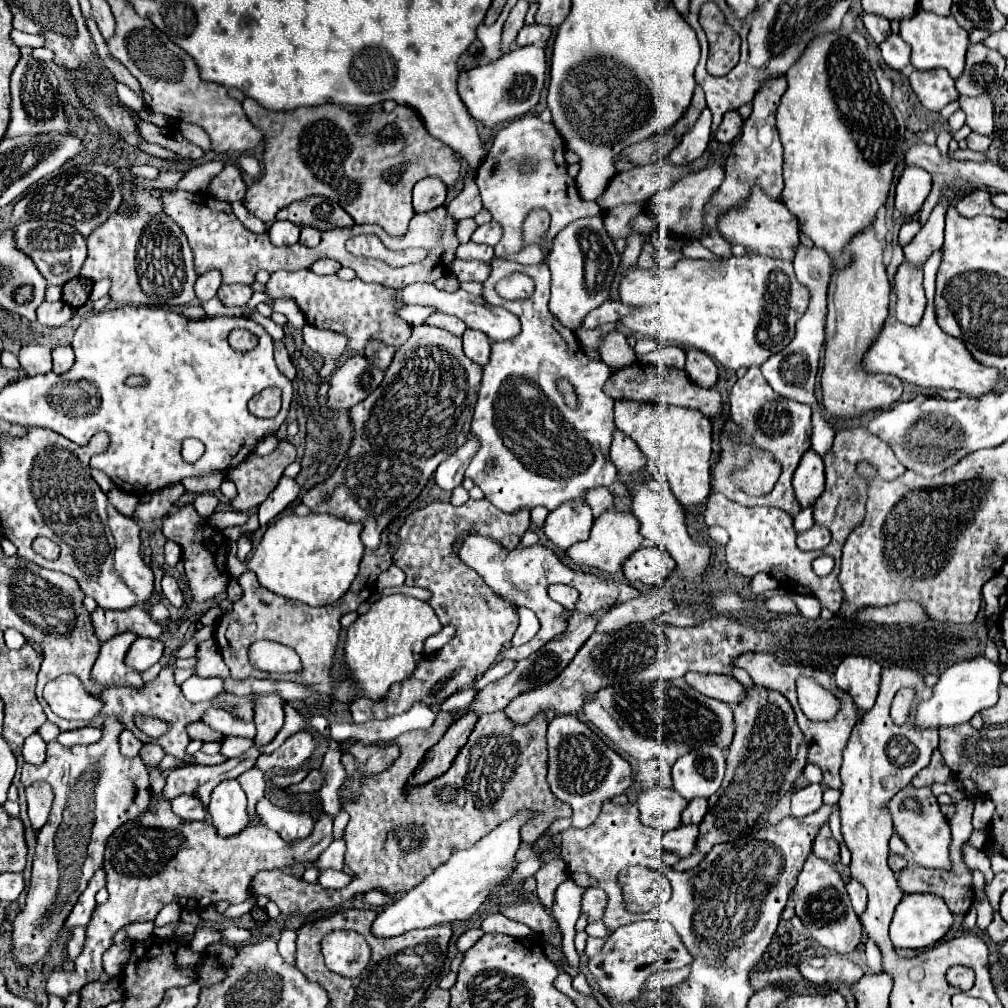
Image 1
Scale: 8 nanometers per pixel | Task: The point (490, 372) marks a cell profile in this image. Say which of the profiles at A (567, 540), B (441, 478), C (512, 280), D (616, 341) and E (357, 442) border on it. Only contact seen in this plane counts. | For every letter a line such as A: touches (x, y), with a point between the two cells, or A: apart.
A: touches (567, 502)
B: touches (473, 454)
C: touches (516, 299)
D: touches (607, 365)
E: touches (476, 399)

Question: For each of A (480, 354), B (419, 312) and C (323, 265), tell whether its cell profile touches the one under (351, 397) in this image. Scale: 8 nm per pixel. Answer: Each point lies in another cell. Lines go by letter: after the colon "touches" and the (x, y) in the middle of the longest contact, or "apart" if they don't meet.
A: apart
B: apart
C: apart

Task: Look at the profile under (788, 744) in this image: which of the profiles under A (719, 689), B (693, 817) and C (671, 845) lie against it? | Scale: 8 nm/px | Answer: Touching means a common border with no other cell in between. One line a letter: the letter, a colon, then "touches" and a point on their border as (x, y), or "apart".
A: touches (744, 699)
B: touches (706, 811)
C: touches (697, 837)

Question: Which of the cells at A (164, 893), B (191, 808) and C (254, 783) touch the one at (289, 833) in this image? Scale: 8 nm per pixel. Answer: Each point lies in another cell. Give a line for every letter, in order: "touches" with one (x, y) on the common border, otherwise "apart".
A: touches (282, 837)
B: apart
C: touches (256, 805)

